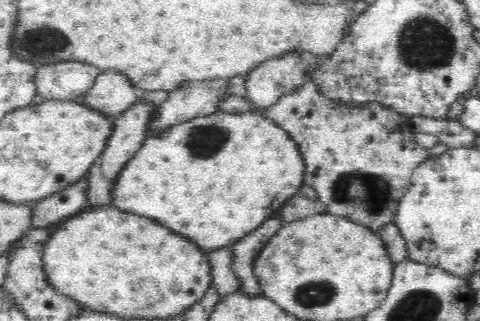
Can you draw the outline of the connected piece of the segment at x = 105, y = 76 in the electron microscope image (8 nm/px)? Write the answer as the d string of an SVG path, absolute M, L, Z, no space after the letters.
M101 70L92 86L85 92L82 101L109 115L119 115L136 104L135 86L122 71Z

